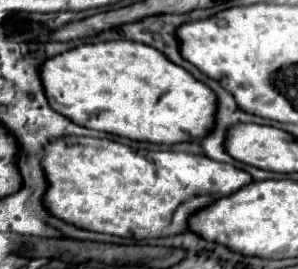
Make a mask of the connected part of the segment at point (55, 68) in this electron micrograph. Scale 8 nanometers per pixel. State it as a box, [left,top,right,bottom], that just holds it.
[39,40,215,144]

